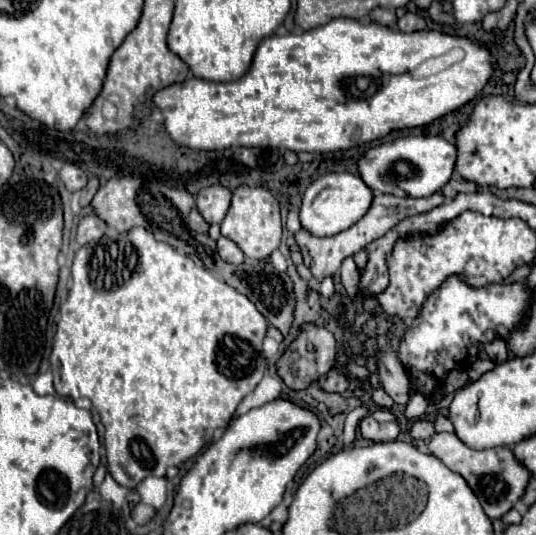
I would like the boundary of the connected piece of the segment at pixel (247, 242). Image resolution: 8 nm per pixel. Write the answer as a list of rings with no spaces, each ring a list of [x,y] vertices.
[[[243,184],[233,192],[231,198],[231,208],[221,222],[221,234],[229,240],[233,240],[247,258],[263,260],[267,258],[273,250],[279,248],[281,242],[281,214],[279,214],[279,202],[275,196],[264,187],[251,187]]]

